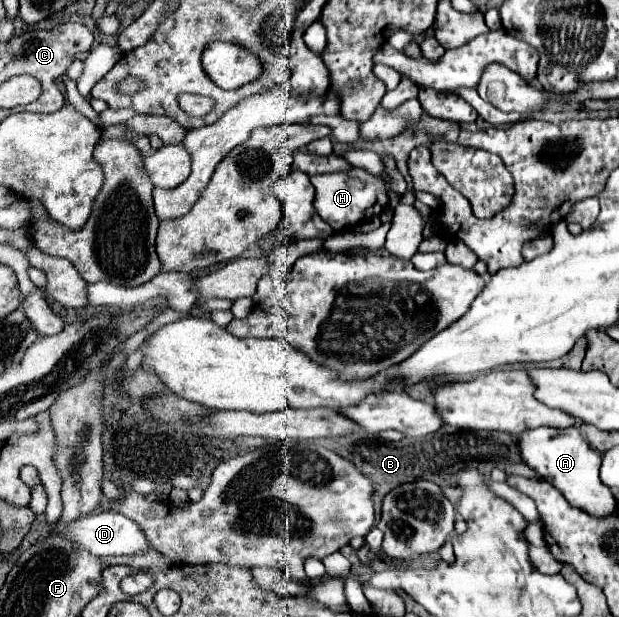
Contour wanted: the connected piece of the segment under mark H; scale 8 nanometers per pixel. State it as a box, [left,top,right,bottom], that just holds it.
[310,155,406,231]

